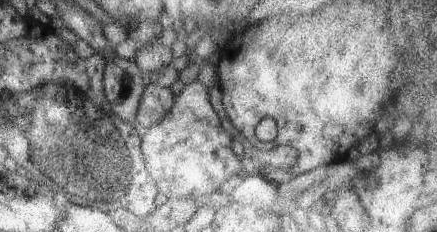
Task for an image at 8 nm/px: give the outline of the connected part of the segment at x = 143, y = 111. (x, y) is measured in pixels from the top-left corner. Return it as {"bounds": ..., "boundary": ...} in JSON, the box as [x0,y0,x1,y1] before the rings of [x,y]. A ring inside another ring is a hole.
{"bounds":[134,84,175,126],"boundary":[[[155,84],[145,86],[138,100],[134,123],[149,126],[149,123],[157,122],[171,108],[174,98],[175,94],[167,87]]]}

